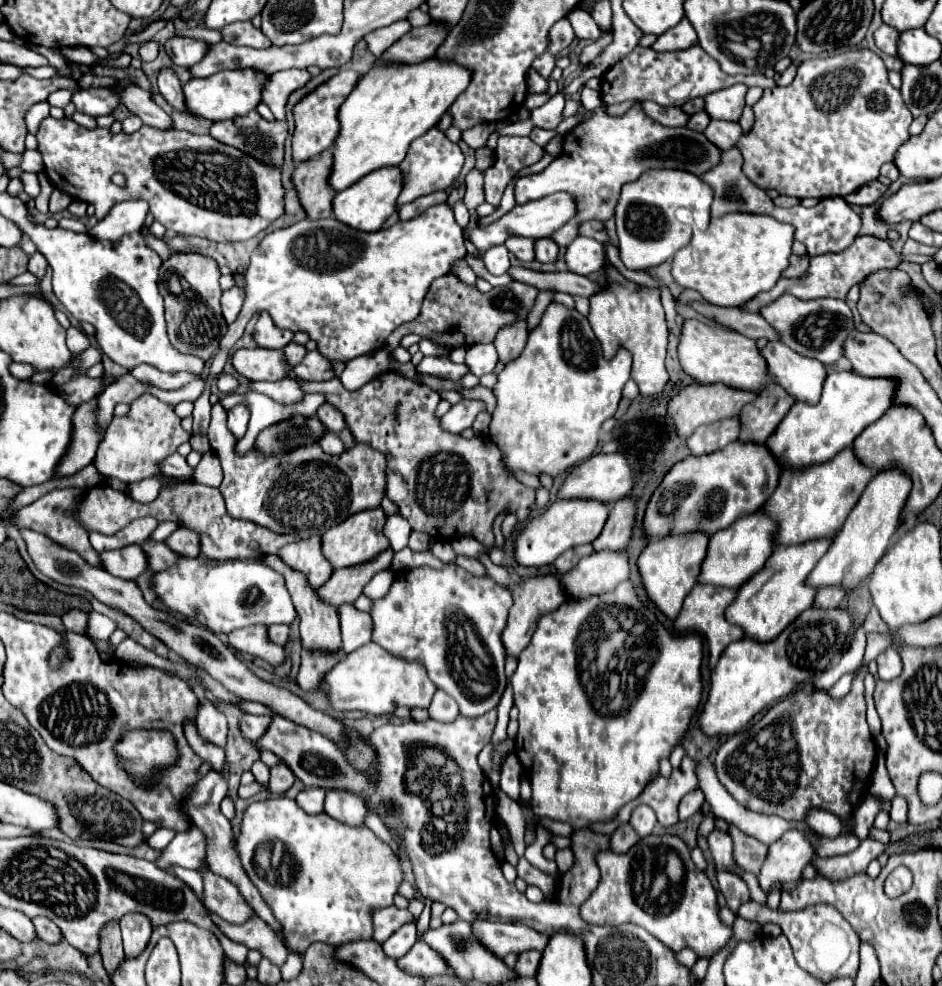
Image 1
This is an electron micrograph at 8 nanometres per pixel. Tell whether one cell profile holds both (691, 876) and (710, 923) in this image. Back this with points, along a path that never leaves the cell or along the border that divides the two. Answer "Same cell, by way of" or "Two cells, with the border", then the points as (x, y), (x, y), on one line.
Same cell, by way of (691, 906), (709, 918)

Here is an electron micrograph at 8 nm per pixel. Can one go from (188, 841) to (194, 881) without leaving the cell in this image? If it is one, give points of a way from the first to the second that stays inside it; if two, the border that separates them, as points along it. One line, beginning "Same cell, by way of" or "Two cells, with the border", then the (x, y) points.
Two cells, with the border (170, 872), (170, 869), (172, 869), (172, 867), (183, 867), (184, 869), (198, 870)

